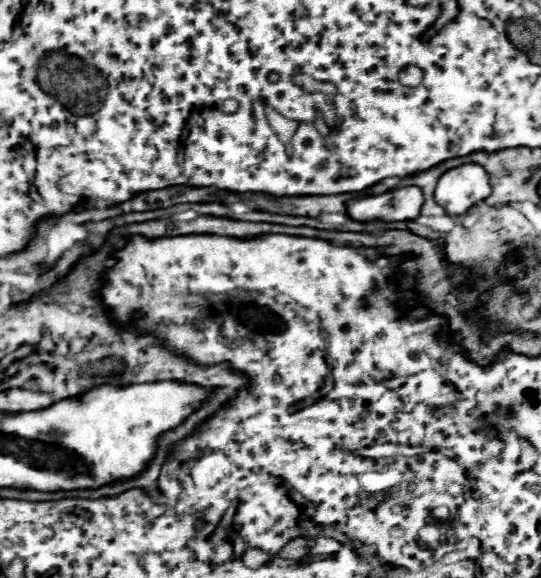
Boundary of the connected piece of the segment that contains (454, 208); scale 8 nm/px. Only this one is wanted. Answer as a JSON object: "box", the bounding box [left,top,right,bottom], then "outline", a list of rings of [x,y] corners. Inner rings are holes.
{"box":[436,164,492,214],"outline":[[[464,164],[448,170],[436,186],[436,202],[448,214],[464,214],[492,192],[488,174],[478,164]]]}

